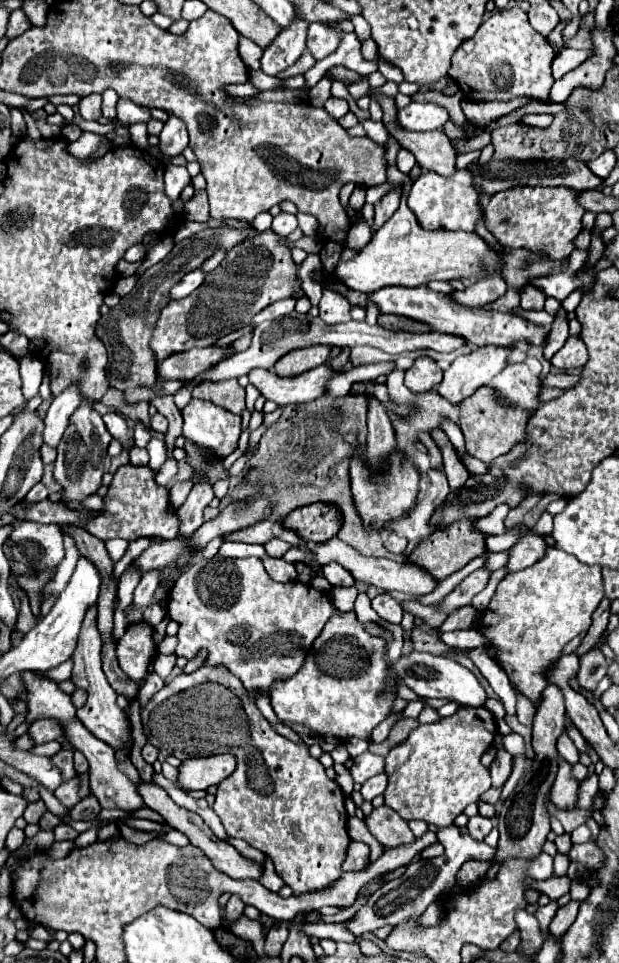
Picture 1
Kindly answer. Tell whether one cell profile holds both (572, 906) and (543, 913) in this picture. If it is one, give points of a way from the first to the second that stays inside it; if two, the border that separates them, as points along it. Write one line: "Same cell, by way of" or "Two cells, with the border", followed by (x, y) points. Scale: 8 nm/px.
Two cells, with the border (548, 932), (550, 922), (554, 919), (554, 916), (556, 915), (556, 912), (558, 911), (559, 907)

